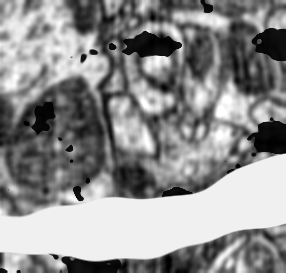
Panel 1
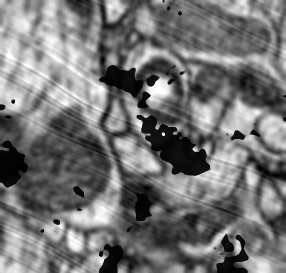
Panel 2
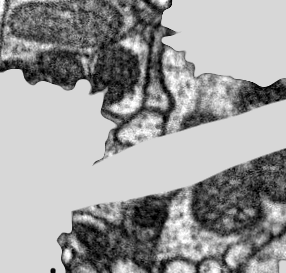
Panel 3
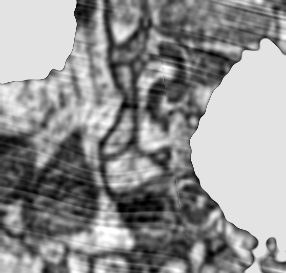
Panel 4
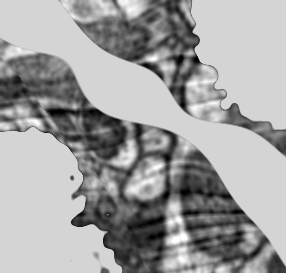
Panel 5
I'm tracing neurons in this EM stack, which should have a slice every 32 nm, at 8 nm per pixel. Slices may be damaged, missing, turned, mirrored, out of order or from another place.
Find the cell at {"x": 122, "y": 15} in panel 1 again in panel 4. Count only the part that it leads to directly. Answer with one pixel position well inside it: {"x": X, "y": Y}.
{"x": 130, "y": 54}

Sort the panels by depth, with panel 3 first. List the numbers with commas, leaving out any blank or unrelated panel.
3, 5, 4, 2, 1

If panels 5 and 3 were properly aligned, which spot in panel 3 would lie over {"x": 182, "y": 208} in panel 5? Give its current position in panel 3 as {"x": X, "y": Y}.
{"x": 190, "y": 201}

